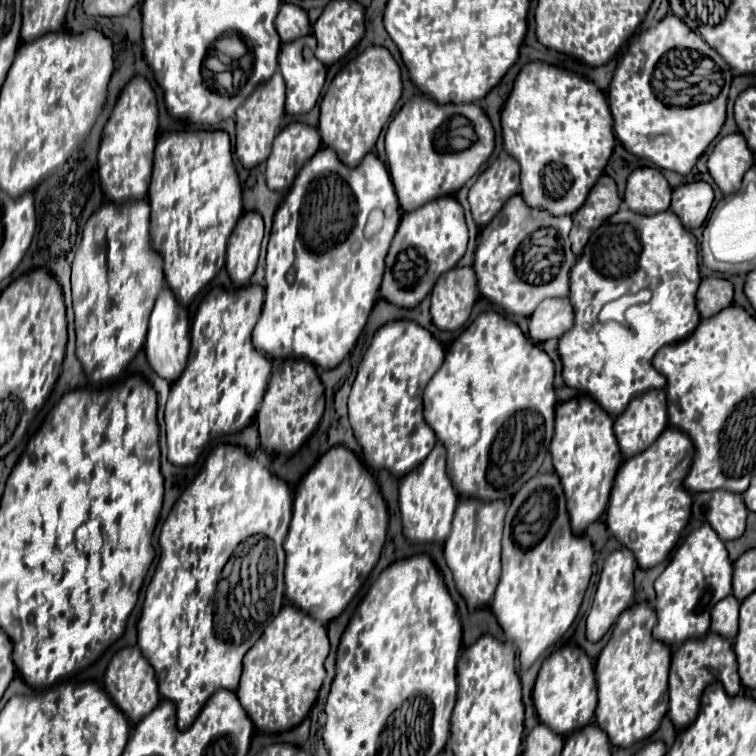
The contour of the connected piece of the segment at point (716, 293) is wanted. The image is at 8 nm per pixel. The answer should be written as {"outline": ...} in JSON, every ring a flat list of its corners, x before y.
{"outline":[[703,277,697,291,697,309,701,317,711,317,733,303,733,285,721,277]]}

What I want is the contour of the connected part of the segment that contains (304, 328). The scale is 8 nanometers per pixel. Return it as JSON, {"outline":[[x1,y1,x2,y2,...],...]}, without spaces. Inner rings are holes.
{"outline":[[321,147,319,153,315,153,315,157,311,157,311,161,307,161,307,165,303,165,299,175,295,177,295,183,293,183,289,195,285,197,285,201,279,205,279,209,275,213,266,254,265,305,263,305,261,317,259,317,257,325,253,329,253,345,257,349,261,349,263,353,271,355,271,357,299,357,299,359,311,361,313,365,321,365,323,369,331,369,331,367,339,365,345,359,345,355,353,349,353,345,357,343,357,339,359,339,359,335,361,335,361,331,363,331,363,327,367,323,367,317,369,317,369,313,371,313,371,309,373,309,373,305,377,301,377,293,379,293,379,285,381,285,381,277,383,277,383,269,385,269,383,261,385,261,391,237,395,235,395,229,399,225,399,217,401,217,401,209,399,209,399,201,397,201,397,195,395,195,389,171,383,165,383,161,377,159,375,153,367,153,363,157,363,161,357,167,351,169,351,167,347,167,347,165,343,165,339,161,339,157,337,157,337,153,333,149],[375,207,385,211,385,225,383,225,383,229,377,235,367,239,367,237,363,237,363,227,365,227,367,215]]}

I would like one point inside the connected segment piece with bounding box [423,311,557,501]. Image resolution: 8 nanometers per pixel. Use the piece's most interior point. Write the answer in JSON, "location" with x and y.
{"location":[492,370]}

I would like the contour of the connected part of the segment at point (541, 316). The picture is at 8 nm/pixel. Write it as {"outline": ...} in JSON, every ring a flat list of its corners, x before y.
{"outline":[[549,297,539,303,529,317,529,335,533,341,547,341,561,337,573,325,573,305,567,297]]}

